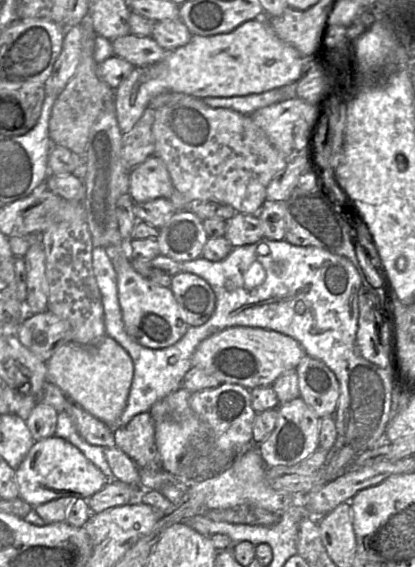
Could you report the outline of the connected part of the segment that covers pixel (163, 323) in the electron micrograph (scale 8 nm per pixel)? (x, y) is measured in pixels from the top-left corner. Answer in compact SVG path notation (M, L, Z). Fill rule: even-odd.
M123 240L122 244L106 248L106 253L117 274L118 299L125 330L133 341L145 348L167 348L184 336L189 325L183 319L181 308L170 288L155 285L132 267L129 258L129 241Z

